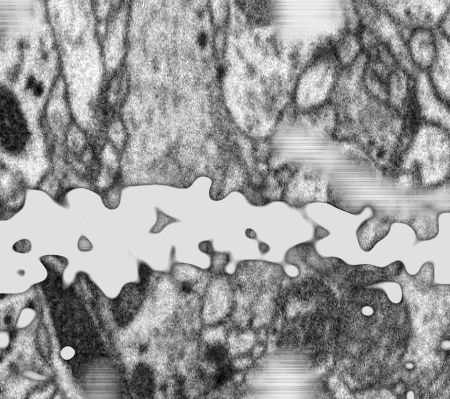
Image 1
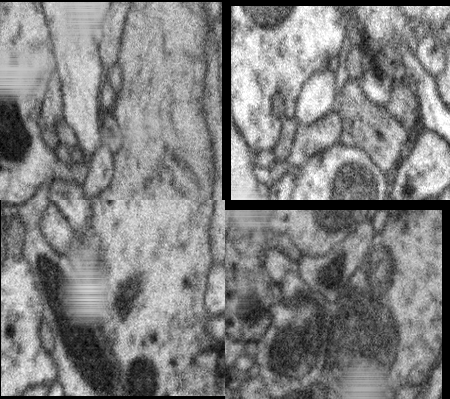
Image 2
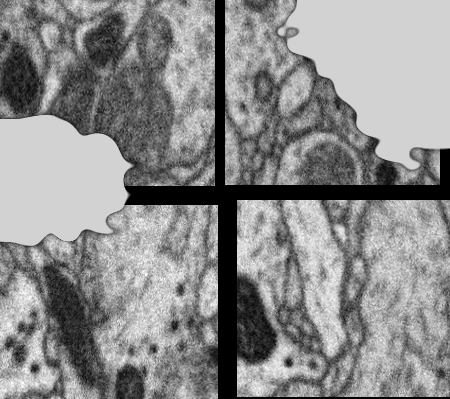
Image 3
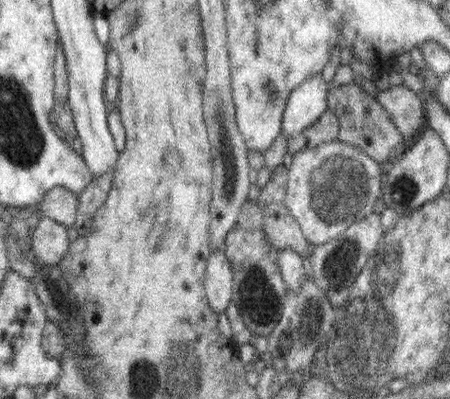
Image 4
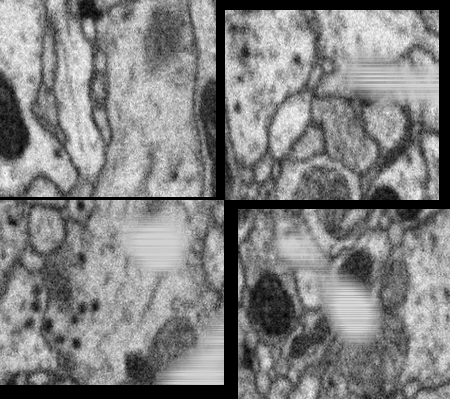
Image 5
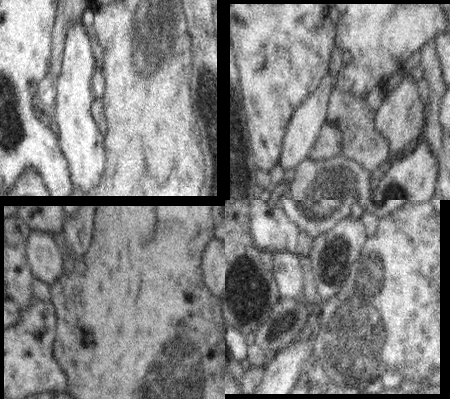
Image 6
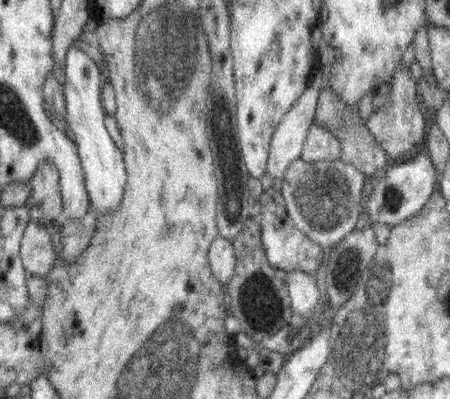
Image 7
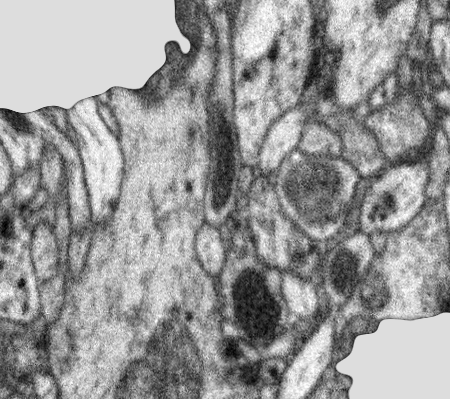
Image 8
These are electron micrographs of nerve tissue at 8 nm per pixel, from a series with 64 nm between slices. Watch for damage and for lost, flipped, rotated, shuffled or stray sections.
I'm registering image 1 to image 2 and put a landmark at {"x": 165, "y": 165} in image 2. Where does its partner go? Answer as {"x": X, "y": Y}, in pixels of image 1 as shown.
{"x": 169, "y": 163}

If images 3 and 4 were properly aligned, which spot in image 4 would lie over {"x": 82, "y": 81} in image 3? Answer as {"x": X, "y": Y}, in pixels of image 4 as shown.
{"x": 319, "y": 300}

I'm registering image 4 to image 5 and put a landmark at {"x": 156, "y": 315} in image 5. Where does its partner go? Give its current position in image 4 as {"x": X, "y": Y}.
{"x": 160, "y": 328}

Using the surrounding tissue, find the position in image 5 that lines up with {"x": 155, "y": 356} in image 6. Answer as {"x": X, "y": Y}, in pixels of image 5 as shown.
{"x": 149, "y": 331}

